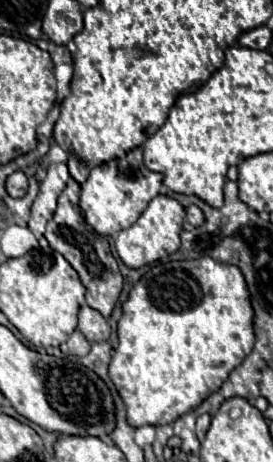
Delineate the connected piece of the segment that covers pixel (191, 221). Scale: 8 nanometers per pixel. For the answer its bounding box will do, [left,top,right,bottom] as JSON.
[184,207,204,229]

